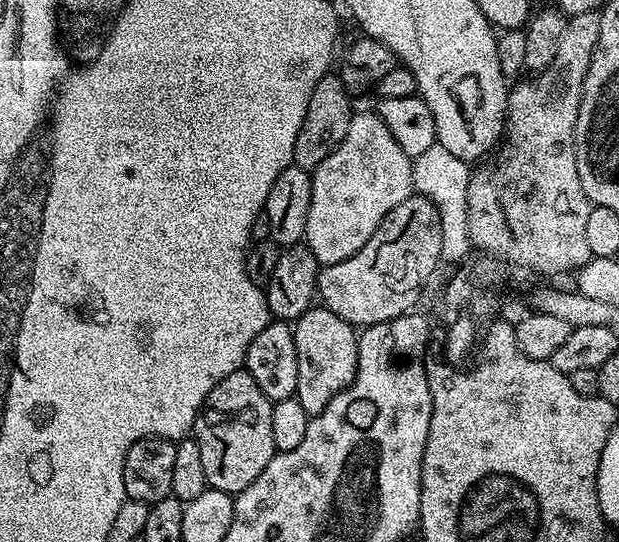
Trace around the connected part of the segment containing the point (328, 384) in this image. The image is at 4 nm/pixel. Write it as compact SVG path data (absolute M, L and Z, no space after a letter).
M310 307L303 316L297 318L292 330L295 339L295 355L299 359L299 379L295 396L299 403L303 403L303 411L307 411L310 418L317 417L331 403L335 395L339 395L357 380L359 333L349 322L339 319L335 311L324 307Z

